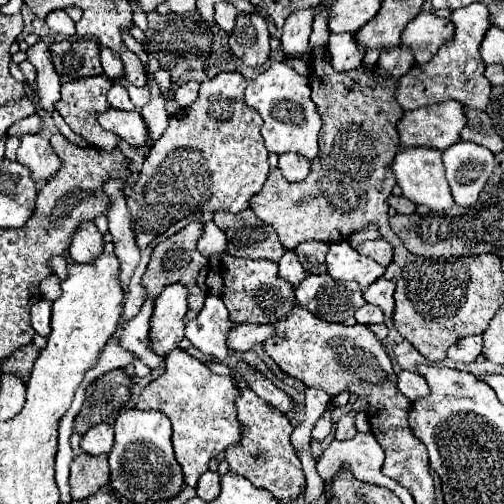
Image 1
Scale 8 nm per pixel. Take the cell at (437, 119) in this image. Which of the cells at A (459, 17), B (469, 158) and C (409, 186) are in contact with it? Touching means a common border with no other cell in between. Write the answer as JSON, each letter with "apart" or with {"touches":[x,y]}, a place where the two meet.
{"A":{"touches":[437,102]},"B":{"touches":[450,145]},"C":{"touches":[422,146]}}

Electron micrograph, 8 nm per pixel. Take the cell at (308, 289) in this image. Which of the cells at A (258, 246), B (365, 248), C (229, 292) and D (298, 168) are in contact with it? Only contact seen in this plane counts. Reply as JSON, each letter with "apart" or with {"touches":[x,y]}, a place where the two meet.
{"A":"apart","B":"apart","C":{"touches":[294,297]},"D":"apart"}

